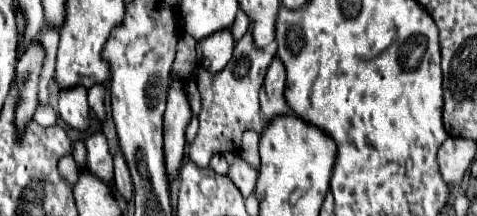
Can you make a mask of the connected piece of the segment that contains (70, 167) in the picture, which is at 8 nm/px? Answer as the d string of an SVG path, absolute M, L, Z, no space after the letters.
M72 155L61 157L61 159L58 161L58 169L61 175L69 182L72 187L77 183L77 165Z

